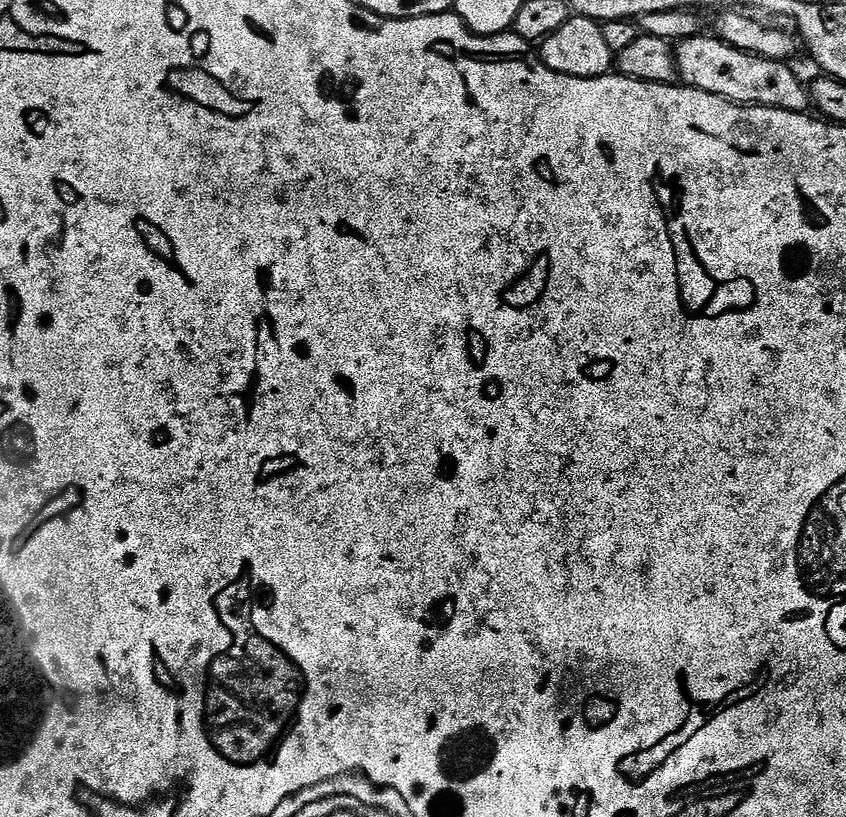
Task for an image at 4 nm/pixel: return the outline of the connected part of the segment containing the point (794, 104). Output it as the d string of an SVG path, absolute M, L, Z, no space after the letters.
M715 35L691 36L675 45L676 71L687 87L697 88L730 100L733 104L746 104L761 108L781 108L791 112L808 112L810 88L803 84L783 60L771 60L731 48Z

